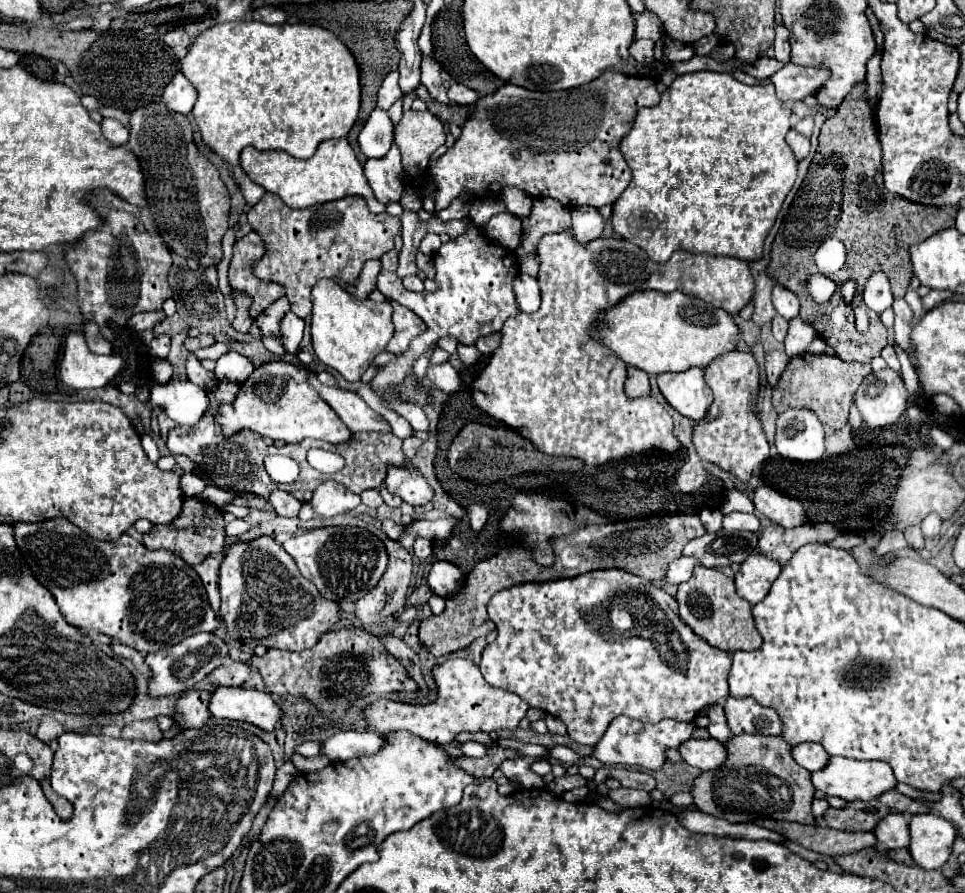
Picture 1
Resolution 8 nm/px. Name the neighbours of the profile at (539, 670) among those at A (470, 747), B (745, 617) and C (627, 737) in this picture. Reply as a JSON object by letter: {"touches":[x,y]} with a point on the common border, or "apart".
{"A":"apart","B":{"touches":[695,633]},"C":{"touches":[641,722]}}

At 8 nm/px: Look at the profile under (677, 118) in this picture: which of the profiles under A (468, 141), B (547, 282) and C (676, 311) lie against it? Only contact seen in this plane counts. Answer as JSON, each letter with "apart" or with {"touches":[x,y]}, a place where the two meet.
{"A":{"touches":[623,153]},"B":{"touches":[678,250]},"C":"apart"}

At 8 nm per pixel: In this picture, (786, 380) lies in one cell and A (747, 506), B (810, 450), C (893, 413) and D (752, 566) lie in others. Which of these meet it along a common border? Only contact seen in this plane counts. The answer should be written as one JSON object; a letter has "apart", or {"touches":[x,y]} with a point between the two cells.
{"A":"apart","B":{"touches":[806,409]},"C":{"touches":[859,385]},"D":"apart"}

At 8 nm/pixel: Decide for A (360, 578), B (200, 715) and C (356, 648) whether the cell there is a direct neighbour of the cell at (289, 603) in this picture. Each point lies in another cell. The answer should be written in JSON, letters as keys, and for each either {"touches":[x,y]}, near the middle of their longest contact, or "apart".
{"A":{"touches":[305,577]},"B":"apart","C":{"touches":[302,650]}}

